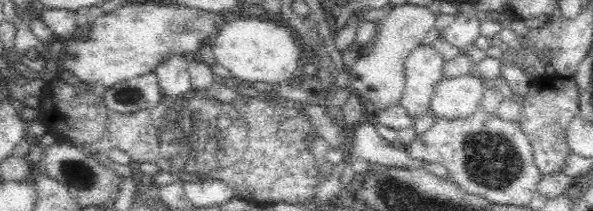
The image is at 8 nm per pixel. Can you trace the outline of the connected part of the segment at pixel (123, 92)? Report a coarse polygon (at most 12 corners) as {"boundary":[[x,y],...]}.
{"boundary":[[149,72],[107,89],[110,111],[155,108],[164,96]]}

